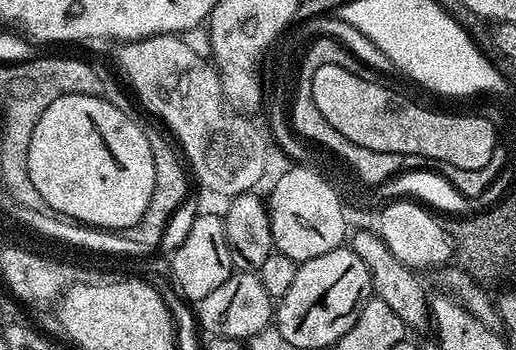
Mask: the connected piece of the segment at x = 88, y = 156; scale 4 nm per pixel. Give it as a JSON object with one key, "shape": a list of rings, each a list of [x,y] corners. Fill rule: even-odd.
{"shape":[[[83,94],[55,98],[55,102],[43,110],[39,122],[35,122],[35,134],[31,134],[27,170],[46,209],[80,225],[106,230],[127,228],[143,218],[143,210],[147,210],[147,202],[151,202],[151,190],[155,190],[155,158],[151,158],[151,142],[147,142],[145,128],[133,119],[102,97]]]}

